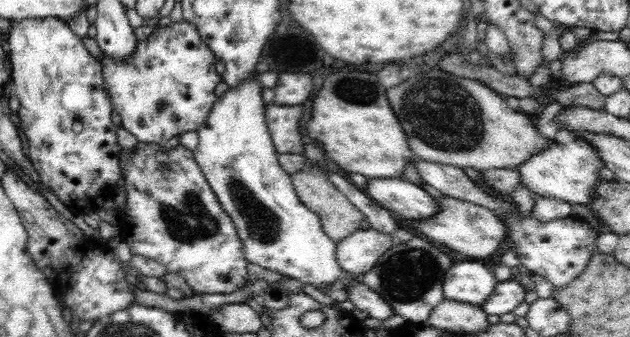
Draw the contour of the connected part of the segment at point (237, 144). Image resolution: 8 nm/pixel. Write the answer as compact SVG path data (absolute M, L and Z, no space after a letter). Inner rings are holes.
M254 73L250 79L234 89L229 89L223 97L216 100L211 114L199 130L196 130L199 133L199 144L192 153L221 209L225 211L227 218L233 221L235 233L241 241L239 249L243 251L245 261L279 273L282 278L299 278L305 286L325 288L343 273L335 259L336 246L327 234L323 233L319 216L307 209L295 194L290 175L279 166L277 151L265 125L262 87Z

